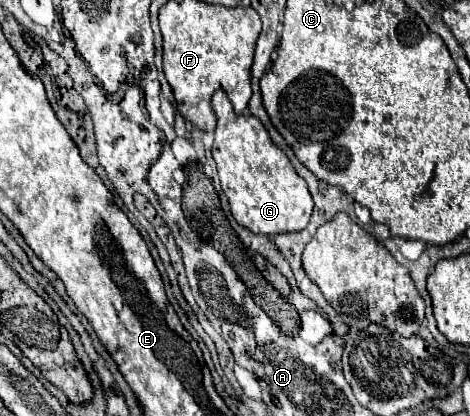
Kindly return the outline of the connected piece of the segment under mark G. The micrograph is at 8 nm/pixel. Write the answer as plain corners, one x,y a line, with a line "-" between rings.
223,91
213,95
213,109
217,113
213,159
233,217
249,231
263,235
305,229
313,211
311,193
287,155
271,141
263,123
251,115
235,115

